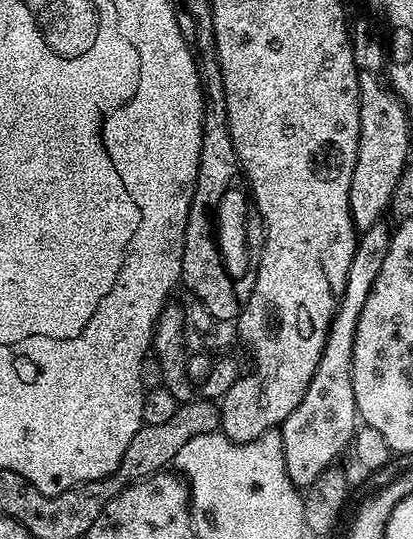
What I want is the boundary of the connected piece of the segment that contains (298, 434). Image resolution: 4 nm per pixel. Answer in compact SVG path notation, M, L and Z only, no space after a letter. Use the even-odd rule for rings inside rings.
M379 222L360 234L355 257L351 257L347 285L337 303L337 312L329 326L319 365L315 365L315 377L311 377L311 385L307 385L307 393L303 393L303 401L299 401L295 413L281 422L283 461L294 488L307 489L324 471L330 470L336 464L333 462L344 451L346 454L350 450L353 432L359 426L353 388L355 329L359 325L359 313L363 313L363 305L367 305L367 293L371 293L371 285L375 285L375 277L379 277L379 269L383 269L383 257L387 257L391 231L385 226L384 222Z

